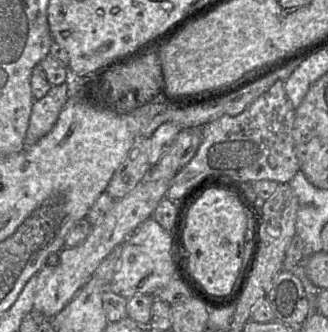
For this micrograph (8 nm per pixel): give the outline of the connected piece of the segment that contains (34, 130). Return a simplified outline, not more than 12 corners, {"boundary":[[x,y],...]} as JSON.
{"boundary":[[51,86],[34,101],[25,147],[51,131],[68,98],[69,86]]}

